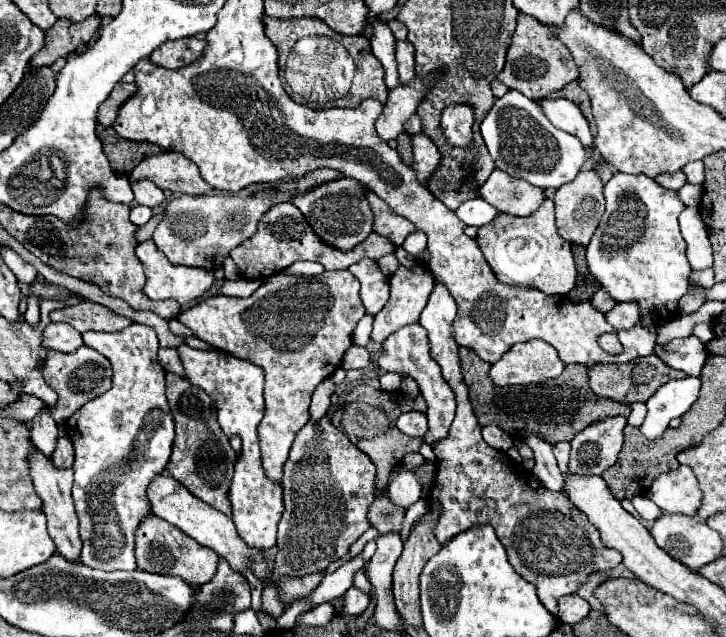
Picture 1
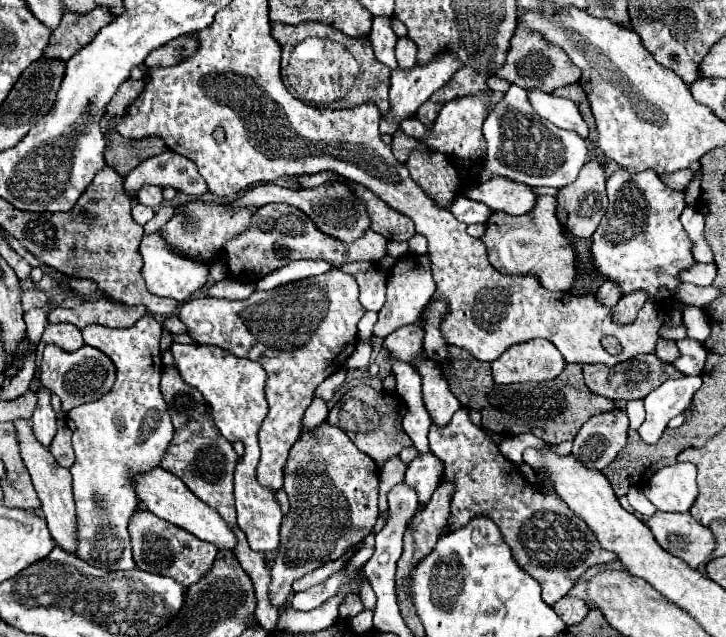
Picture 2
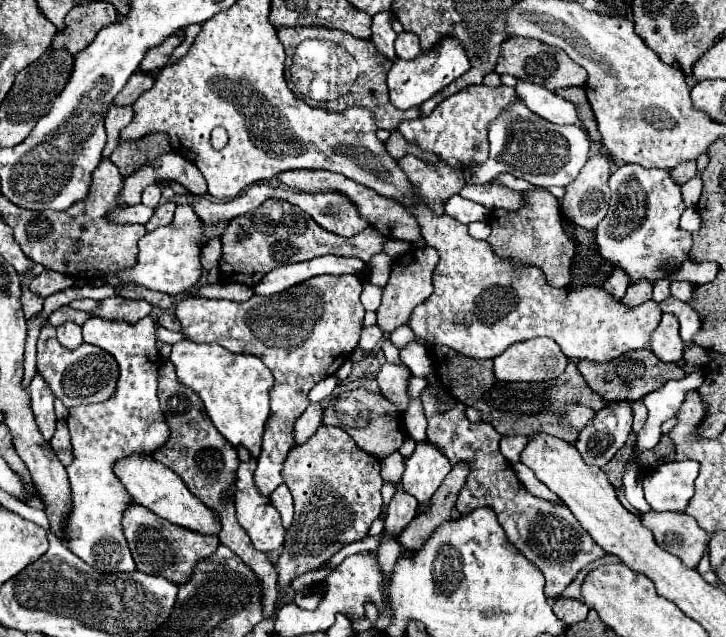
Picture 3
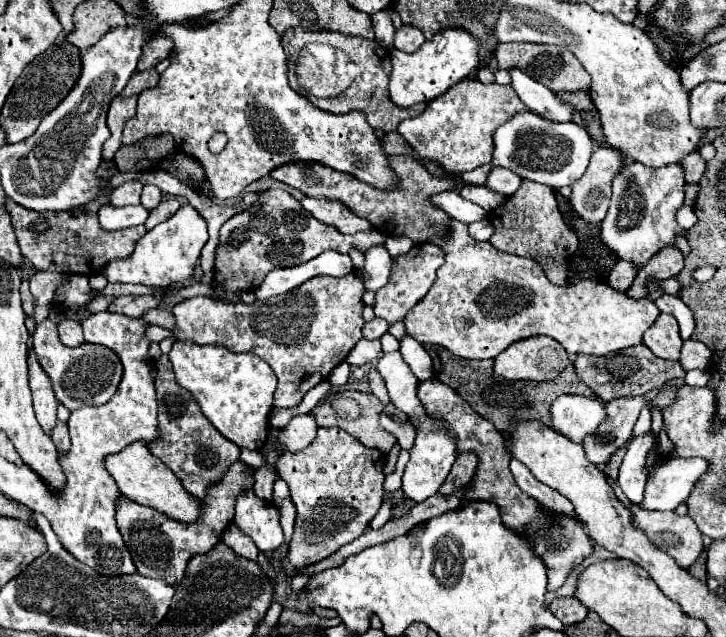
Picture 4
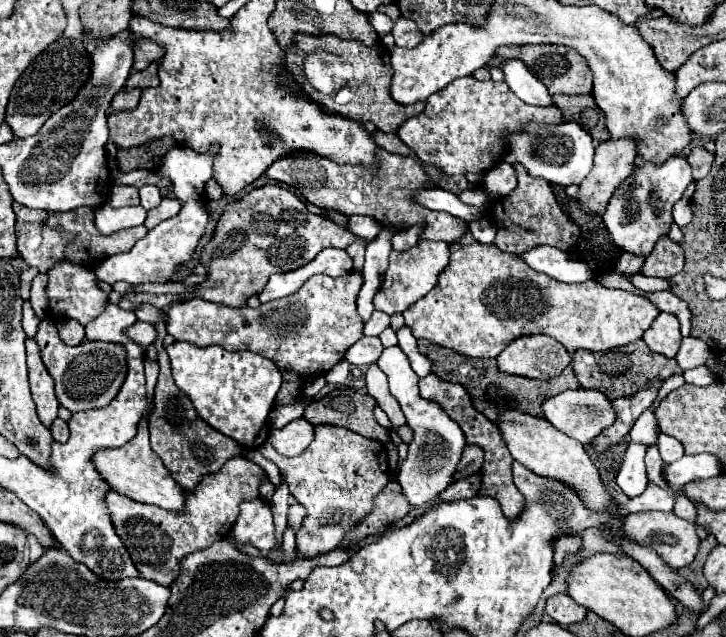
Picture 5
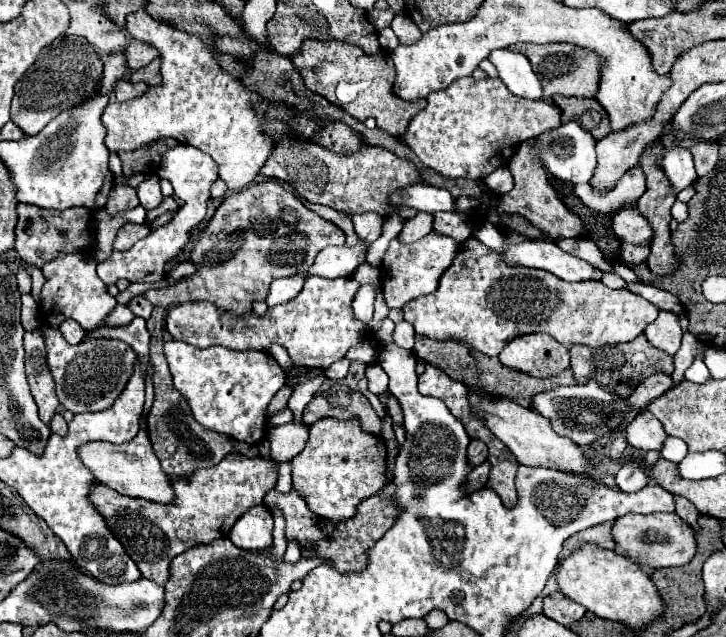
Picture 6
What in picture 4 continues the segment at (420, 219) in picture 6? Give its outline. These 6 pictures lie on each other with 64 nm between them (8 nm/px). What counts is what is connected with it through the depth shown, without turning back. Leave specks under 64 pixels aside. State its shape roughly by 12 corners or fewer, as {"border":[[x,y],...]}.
{"border":[[388,236],[384,246],[390,256],[406,254],[414,242],[406,236]]}

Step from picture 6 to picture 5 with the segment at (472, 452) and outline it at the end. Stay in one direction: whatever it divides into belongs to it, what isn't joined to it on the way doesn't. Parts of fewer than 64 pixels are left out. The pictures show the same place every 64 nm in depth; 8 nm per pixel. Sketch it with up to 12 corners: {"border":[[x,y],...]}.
{"border":[[466,446],[452,482],[476,474],[484,454]]}

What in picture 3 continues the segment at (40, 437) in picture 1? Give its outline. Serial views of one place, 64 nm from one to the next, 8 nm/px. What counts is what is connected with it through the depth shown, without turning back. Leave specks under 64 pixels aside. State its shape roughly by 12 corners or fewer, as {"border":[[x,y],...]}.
{"border":[[36,374],[28,388],[44,440],[56,430],[54,394]]}

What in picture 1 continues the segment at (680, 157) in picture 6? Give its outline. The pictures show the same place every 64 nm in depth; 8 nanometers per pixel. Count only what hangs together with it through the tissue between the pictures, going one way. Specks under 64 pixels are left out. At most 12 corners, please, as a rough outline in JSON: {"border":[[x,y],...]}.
{"border":[[604,184],[586,248],[616,304],[678,316],[690,264],[674,190]]}

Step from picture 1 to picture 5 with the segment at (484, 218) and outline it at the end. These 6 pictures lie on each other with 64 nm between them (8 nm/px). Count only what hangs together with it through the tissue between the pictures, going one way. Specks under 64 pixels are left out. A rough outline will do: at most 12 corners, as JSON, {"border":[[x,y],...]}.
{"border":[[442,188],[418,190],[416,202],[472,222],[480,208]]}

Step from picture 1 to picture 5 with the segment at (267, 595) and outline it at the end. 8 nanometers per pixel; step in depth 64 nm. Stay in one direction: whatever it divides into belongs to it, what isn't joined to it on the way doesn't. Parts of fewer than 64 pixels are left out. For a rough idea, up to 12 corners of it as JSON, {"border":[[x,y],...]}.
{"border":[[316,426],[300,456],[270,442],[306,508],[298,558],[336,550],[388,484],[384,444]]}

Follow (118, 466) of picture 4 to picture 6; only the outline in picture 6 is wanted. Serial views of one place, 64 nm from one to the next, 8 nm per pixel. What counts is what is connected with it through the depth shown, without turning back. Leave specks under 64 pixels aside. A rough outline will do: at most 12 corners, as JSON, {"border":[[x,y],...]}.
{"border":[[146,369],[140,432],[126,444],[94,442],[82,462],[112,490],[172,504],[162,470],[147,432],[154,401]]}

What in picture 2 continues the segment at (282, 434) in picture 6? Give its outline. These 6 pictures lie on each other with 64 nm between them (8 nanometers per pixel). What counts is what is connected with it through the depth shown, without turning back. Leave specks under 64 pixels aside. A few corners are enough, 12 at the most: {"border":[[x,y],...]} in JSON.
{"border":[[314,396],[302,426],[316,428],[328,416],[328,404]]}

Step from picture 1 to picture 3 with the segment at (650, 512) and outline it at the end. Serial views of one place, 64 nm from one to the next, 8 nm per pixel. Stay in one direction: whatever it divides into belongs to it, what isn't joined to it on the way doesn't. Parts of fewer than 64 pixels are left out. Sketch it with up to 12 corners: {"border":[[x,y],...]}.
{"border":[[636,462],[624,474],[624,496],[640,514],[650,512],[644,500],[642,474]]}

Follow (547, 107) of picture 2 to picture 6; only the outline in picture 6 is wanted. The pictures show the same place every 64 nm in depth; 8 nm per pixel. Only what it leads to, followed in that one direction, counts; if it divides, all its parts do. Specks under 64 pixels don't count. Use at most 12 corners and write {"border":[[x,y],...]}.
{"border":[[494,50],[488,60],[512,94],[544,100],[522,54]]}

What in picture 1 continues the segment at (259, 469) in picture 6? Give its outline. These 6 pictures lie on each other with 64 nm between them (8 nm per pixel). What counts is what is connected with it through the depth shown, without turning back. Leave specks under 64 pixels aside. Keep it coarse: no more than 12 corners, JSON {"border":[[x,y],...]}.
{"border":[[154,514],[136,532],[140,570],[210,582],[214,550]]}

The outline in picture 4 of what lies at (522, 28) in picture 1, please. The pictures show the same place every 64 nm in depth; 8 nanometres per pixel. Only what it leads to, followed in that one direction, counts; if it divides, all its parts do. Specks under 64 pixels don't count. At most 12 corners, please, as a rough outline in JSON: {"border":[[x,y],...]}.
{"border":[[506,42],[498,68],[552,92],[588,90],[590,74],[562,46]]}

